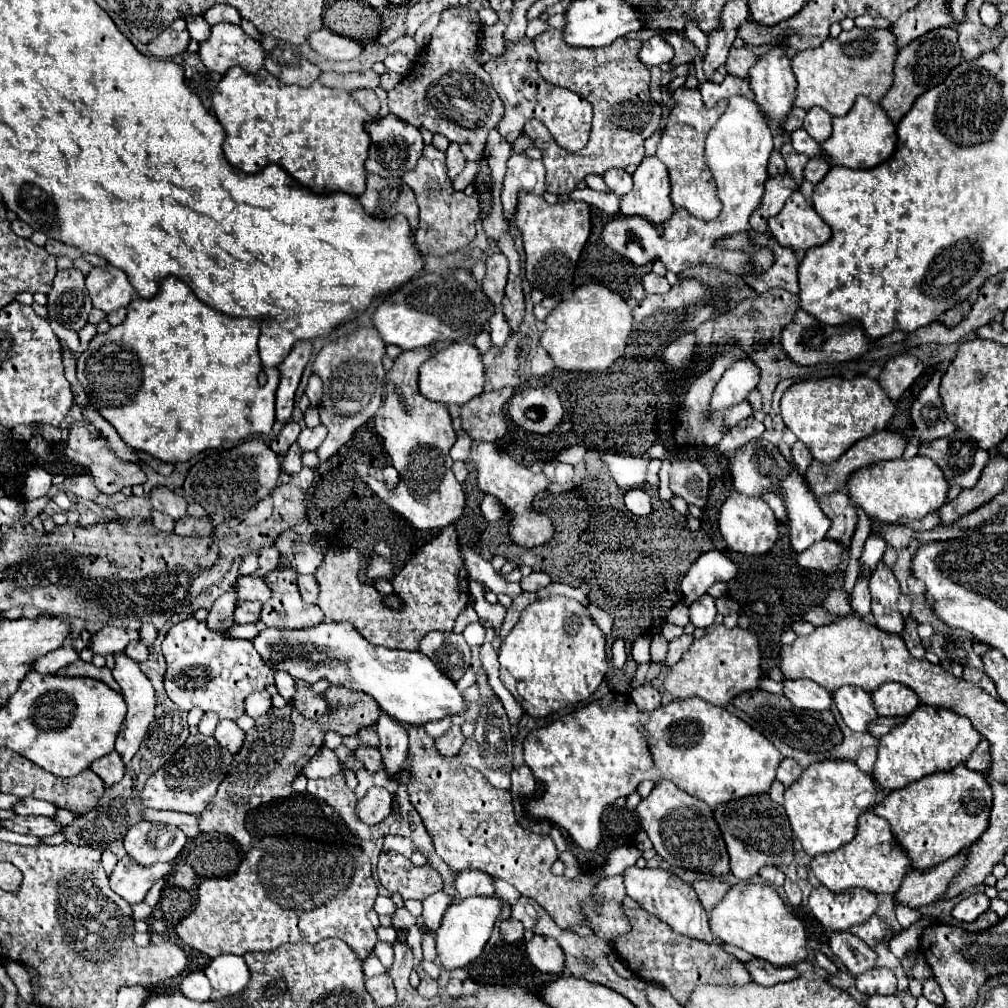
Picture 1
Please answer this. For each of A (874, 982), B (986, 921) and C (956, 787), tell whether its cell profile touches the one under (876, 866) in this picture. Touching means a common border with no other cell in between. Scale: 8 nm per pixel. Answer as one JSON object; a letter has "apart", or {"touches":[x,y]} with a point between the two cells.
{"A":"apart","B":"apart","C":{"touches":[893,836]}}

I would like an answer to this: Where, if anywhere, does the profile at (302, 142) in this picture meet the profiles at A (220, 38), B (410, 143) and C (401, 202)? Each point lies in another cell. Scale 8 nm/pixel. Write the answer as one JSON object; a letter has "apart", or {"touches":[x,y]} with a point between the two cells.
{"A":{"touches":[241,68]},"B":{"touches":[369,143]},"C":{"touches":[365,185]}}

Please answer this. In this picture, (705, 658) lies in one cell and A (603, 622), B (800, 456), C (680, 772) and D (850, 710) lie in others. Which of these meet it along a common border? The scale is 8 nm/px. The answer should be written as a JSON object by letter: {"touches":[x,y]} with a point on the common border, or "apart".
{"A":"apart","B":"apart","C":{"touches":[699,698]},"D":"apart"}

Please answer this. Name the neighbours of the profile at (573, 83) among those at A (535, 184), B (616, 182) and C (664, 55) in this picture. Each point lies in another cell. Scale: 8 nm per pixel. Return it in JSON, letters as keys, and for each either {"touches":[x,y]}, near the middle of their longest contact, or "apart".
{"A":{"touches":[544,175]},"B":{"touches":[612,168]},"C":{"touches":[641,60]}}

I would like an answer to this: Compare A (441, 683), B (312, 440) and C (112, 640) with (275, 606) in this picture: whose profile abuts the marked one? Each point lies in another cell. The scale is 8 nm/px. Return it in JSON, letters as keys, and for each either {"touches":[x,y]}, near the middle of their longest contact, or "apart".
{"A":{"touches":[292,628]},"B":"apart","C":"apart"}

